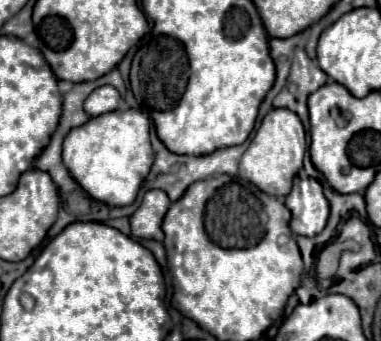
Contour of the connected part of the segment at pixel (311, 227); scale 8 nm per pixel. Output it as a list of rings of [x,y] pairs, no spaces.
[[[297,178],[285,206],[291,210],[291,230],[297,236],[315,236],[327,224],[329,202],[315,178]]]

